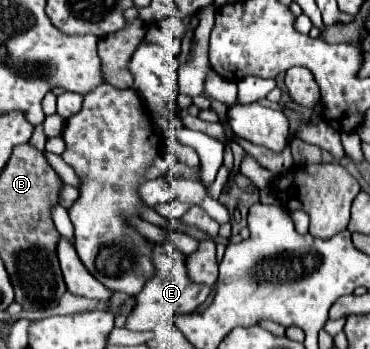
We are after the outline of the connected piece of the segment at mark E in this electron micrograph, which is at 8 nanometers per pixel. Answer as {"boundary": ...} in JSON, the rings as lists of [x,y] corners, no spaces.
{"boundary":[[[174,242],[166,244],[154,244],[152,250],[152,262],[156,262],[156,274],[148,280],[148,284],[142,288],[142,292],[136,296],[136,308],[132,316],[128,316],[126,328],[130,330],[152,330],[158,320],[162,318],[174,318],[176,314],[188,314],[194,312],[200,304],[206,302],[210,294],[210,286],[192,284],[186,278],[186,266],[184,266],[184,254],[176,248]]]}

